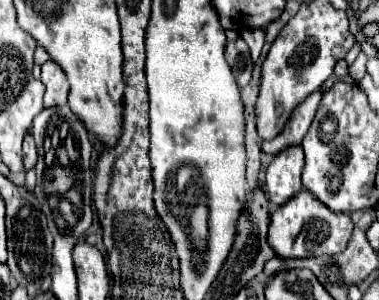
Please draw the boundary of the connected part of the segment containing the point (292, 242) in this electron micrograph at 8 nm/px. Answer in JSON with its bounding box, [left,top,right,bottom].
[268,190,352,258]

